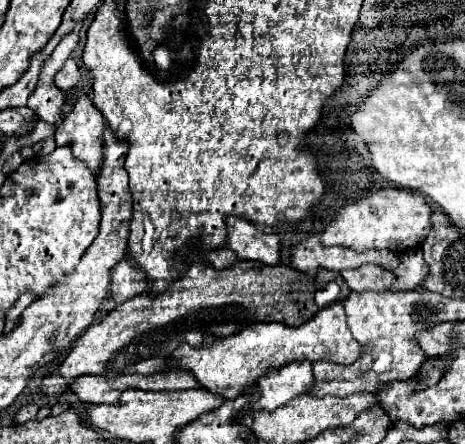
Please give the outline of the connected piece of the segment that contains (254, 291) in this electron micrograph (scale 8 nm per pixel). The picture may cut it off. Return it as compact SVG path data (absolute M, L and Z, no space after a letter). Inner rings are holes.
M192 261L188 265L188 271L184 271L176 281L170 283L170 287L162 293L150 295L142 293L136 295L122 305L116 305L100 323L90 325L74 343L72 351L68 357L62 361L62 365L42 381L40 393L44 397L60 397L66 393L72 385L72 381L80 375L102 375L102 377L116 377L120 375L152 375L164 369L170 353L182 345L188 343L192 347L198 347L204 343L204 335L214 335L214 337L224 337L232 335L238 329L252 325L252 323L284 323L290 327L304 325L308 319L314 317L316 313L316 303L314 303L314 293L316 289L310 287L314 285L308 281L308 275L288 267L288 265L264 265L264 263L248 263L248 261L238 261L234 267L216 271L214 267L206 265L204 261Z

